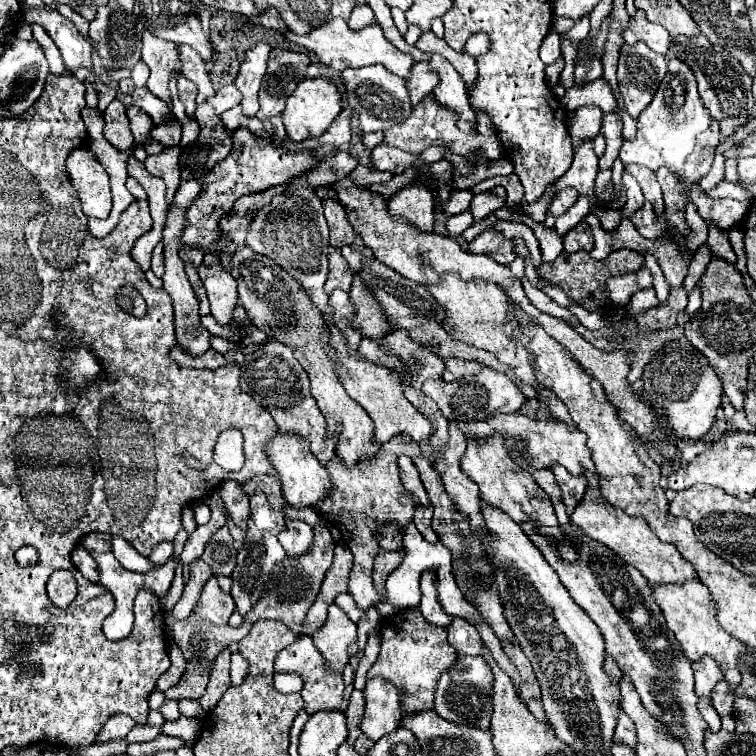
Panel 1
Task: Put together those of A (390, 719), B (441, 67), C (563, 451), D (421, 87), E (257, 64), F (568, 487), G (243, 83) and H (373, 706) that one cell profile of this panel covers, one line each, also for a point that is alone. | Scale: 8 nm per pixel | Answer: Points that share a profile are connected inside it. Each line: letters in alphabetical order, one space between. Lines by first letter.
A H
B
C
D
E G
F

